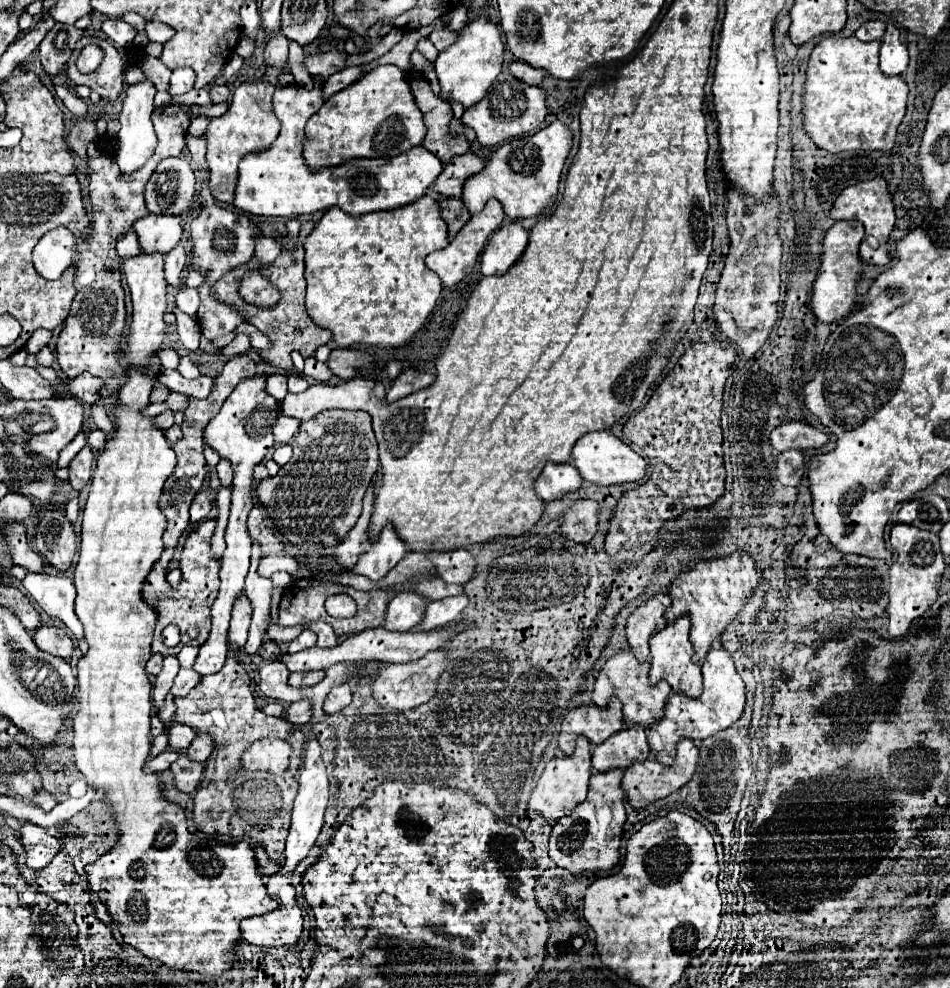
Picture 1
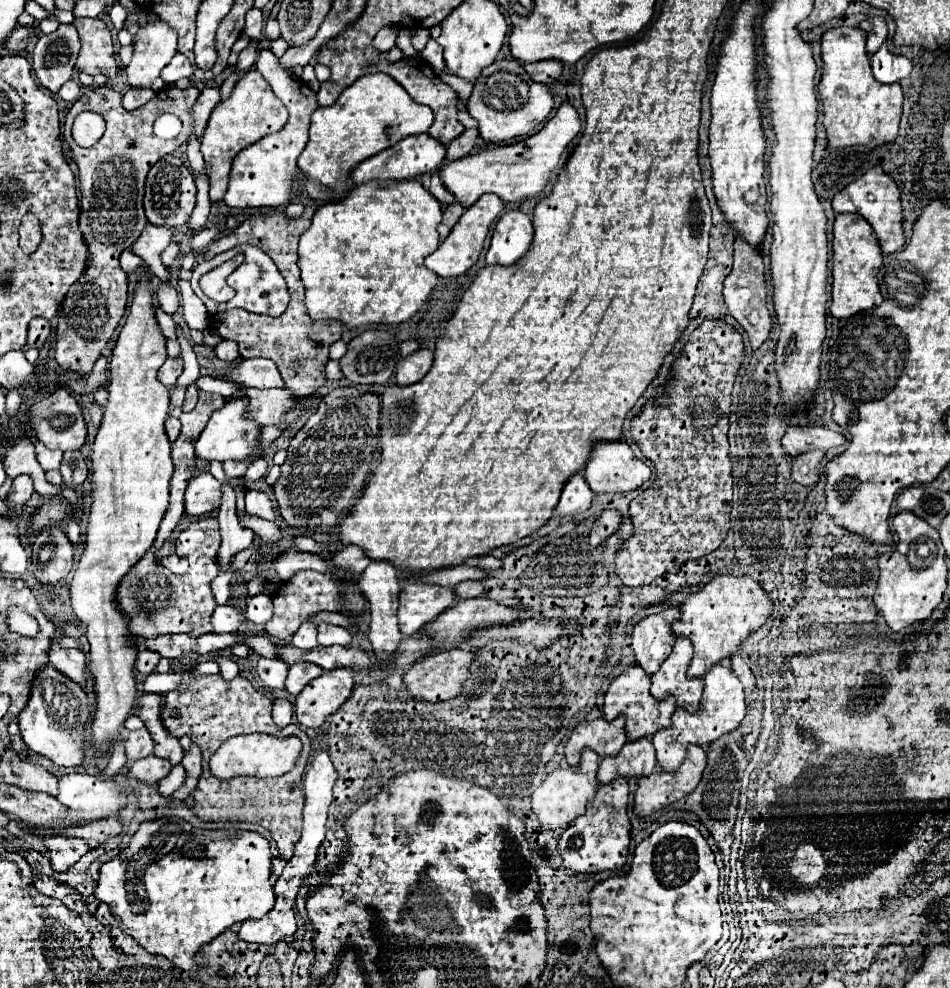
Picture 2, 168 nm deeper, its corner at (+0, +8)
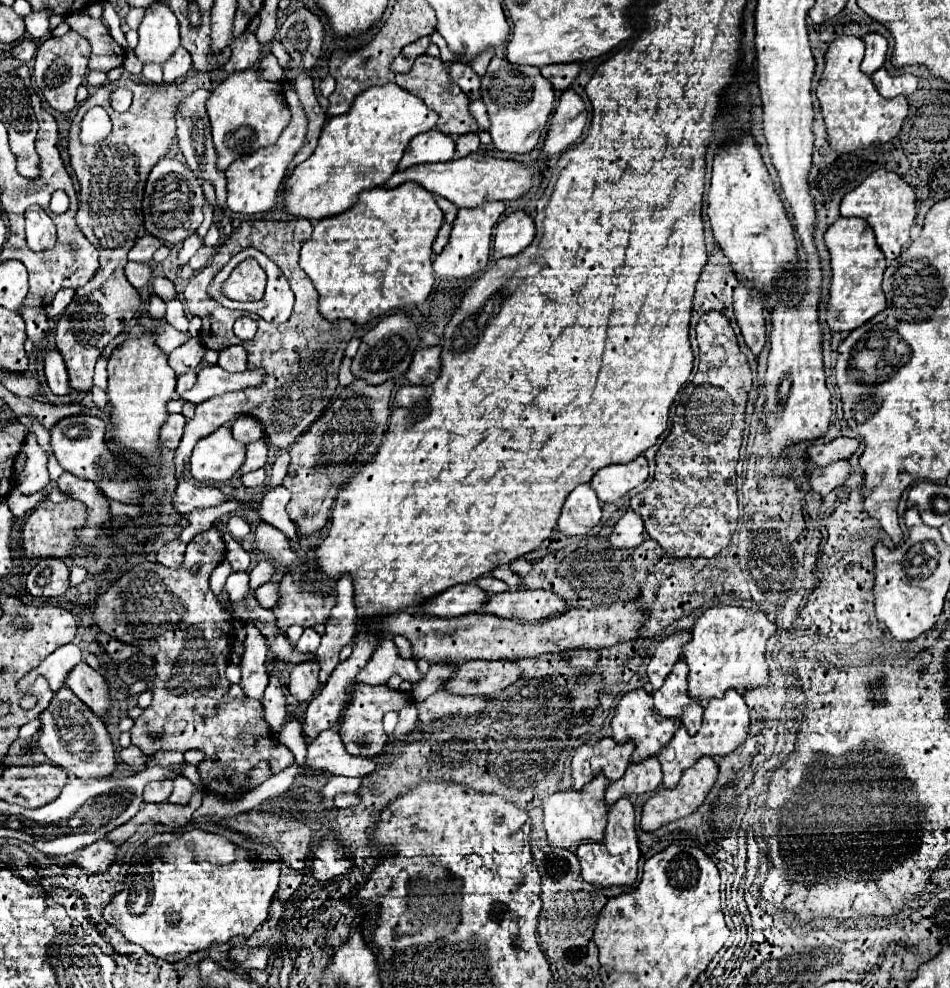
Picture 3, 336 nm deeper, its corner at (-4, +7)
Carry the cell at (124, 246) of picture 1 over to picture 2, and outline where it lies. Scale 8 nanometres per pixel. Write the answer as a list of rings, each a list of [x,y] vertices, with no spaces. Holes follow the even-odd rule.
[[[124,251],[124,253],[120,255],[120,267],[122,267],[124,271],[138,269],[140,265],[142,265],[142,259],[140,259],[136,253],[132,253],[132,251]]]

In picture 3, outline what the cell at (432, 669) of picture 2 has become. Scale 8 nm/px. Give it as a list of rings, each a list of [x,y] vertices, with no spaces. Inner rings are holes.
[[[474,660],[458,666],[454,678],[444,682],[444,690],[452,694],[482,694],[496,696],[500,690],[512,686],[522,678],[522,670],[508,660]]]

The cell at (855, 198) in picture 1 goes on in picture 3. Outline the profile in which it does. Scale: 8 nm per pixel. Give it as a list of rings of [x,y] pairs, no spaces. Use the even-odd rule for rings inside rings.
[[[886,168],[874,170],[858,188],[854,188],[840,204],[842,216],[856,216],[864,218],[868,226],[874,230],[876,242],[886,258],[894,260],[900,256],[902,246],[908,242],[910,226],[916,218],[916,194],[914,190],[904,182],[902,176],[896,172],[888,172]]]

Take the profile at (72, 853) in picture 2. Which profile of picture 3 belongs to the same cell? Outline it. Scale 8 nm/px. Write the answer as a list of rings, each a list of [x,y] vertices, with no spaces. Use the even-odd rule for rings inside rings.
[[[98,840],[90,846],[86,846],[86,850],[82,850],[82,856],[76,860],[76,866],[80,866],[86,872],[106,872],[108,866],[114,864],[118,854],[118,844],[110,842],[110,840]]]

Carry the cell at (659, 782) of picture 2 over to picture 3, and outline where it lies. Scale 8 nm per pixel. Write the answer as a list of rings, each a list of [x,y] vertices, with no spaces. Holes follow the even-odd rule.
[[[700,758],[694,766],[690,766],[682,780],[678,782],[676,788],[668,790],[668,788],[658,788],[656,794],[652,794],[652,798],[644,804],[644,812],[642,812],[642,820],[640,820],[640,828],[644,832],[656,832],[658,828],[674,822],[674,820],[680,820],[684,816],[690,816],[694,810],[698,810],[706,798],[706,794],[710,792],[710,788],[714,786],[716,782],[716,776],[718,776],[718,766],[712,758]]]

